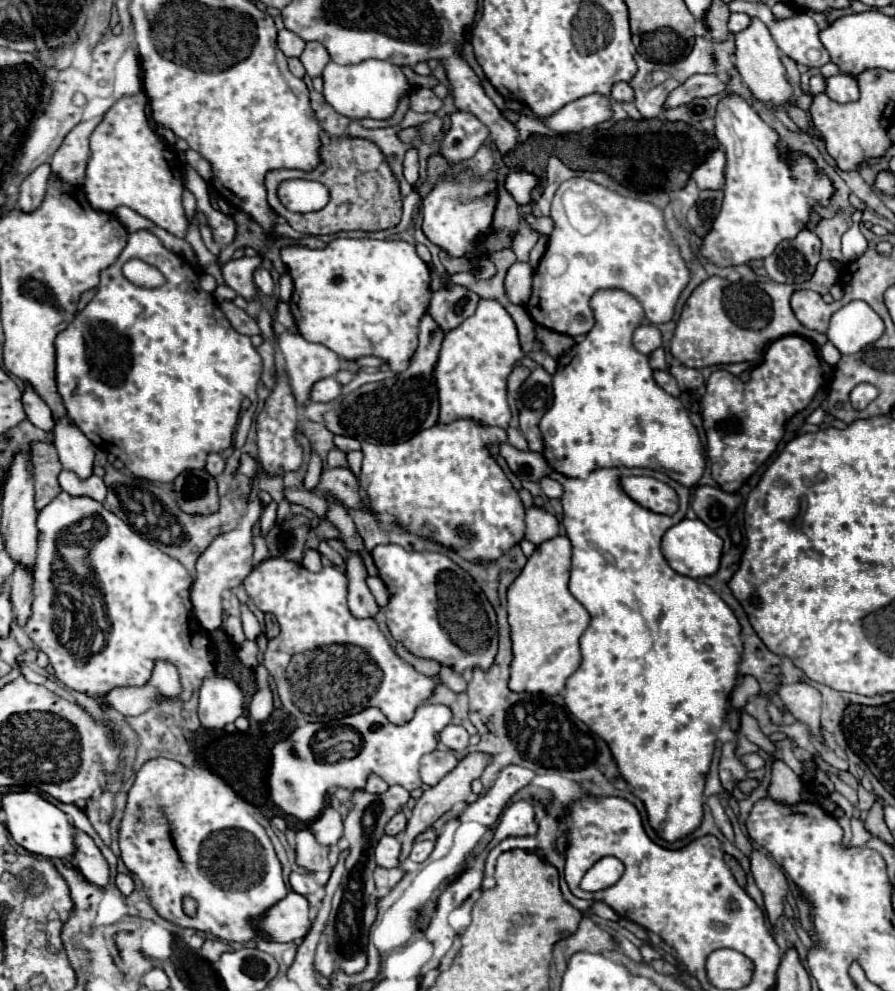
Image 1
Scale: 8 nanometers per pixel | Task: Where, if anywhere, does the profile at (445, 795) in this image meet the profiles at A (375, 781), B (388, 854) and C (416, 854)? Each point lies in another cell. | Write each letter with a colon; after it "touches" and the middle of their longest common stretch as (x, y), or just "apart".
A: apart
B: touches (401, 848)
C: touches (411, 848)

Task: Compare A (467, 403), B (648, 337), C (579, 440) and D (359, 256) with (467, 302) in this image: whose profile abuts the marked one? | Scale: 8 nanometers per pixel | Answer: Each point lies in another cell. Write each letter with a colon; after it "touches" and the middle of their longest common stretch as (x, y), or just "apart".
A: touches (465, 318)
B: apart
C: apart
D: touches (429, 302)

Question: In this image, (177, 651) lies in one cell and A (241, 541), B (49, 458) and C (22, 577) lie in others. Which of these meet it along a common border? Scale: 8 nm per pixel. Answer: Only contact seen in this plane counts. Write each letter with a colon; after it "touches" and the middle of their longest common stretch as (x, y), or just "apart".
A: touches (189, 597)
B: touches (51, 500)
C: touches (32, 597)

